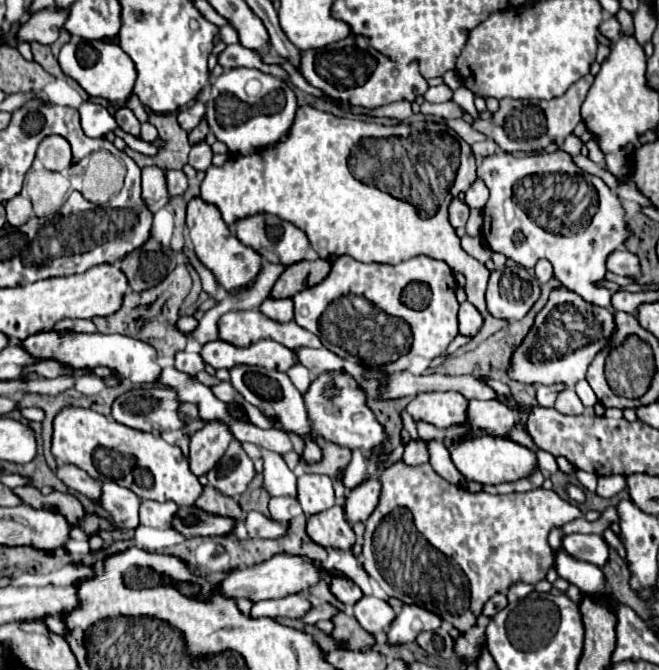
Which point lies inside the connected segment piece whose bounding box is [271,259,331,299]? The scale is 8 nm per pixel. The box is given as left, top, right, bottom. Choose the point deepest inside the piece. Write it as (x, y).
(306, 274)

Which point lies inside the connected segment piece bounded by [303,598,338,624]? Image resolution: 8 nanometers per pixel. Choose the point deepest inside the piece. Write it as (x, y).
(321, 611)

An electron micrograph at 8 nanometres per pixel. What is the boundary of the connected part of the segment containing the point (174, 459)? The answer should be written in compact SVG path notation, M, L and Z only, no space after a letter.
M69 407L57 413L53 419L51 453L57 463L77 465L103 483L115 481L141 499L175 501L181 507L189 507L203 491L199 479L189 469L187 457L177 445L169 445L153 433L129 429L91 409Z

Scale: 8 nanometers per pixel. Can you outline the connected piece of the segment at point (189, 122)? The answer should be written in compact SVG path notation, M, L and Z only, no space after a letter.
M197 101L177 113L177 121L179 121L181 129L185 129L185 131L195 129L203 117L205 117L205 105L201 101Z

